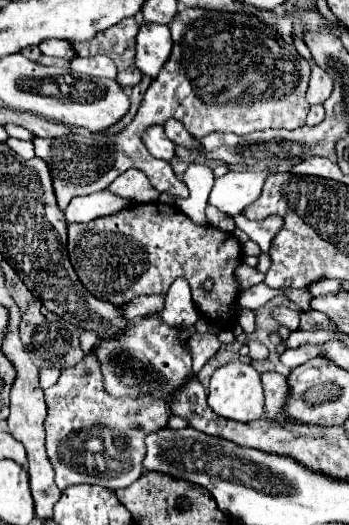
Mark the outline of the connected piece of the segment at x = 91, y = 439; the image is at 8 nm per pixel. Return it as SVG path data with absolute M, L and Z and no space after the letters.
M96 354L84 356L72 368L64 368L58 382L44 390L44 394L48 404L44 422L46 452L54 466L60 490L74 484L98 484L110 490L130 486L142 476L142 460L146 458L144 438L164 430L172 416L168 404L152 394L138 398L110 396L104 388L104 376Z

